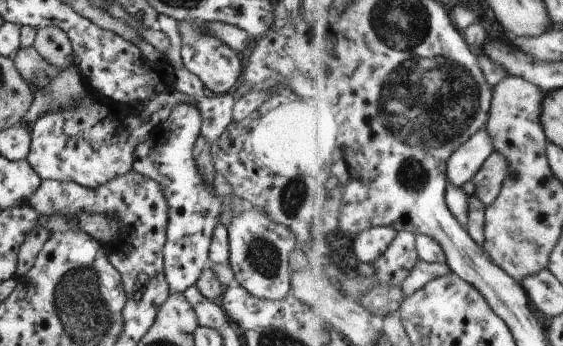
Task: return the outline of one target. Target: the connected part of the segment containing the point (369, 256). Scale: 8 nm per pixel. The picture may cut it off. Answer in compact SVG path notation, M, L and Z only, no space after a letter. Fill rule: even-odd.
M375 226L360 233L355 242L355 250L360 262L374 265L377 260L384 257L399 230L395 226Z

